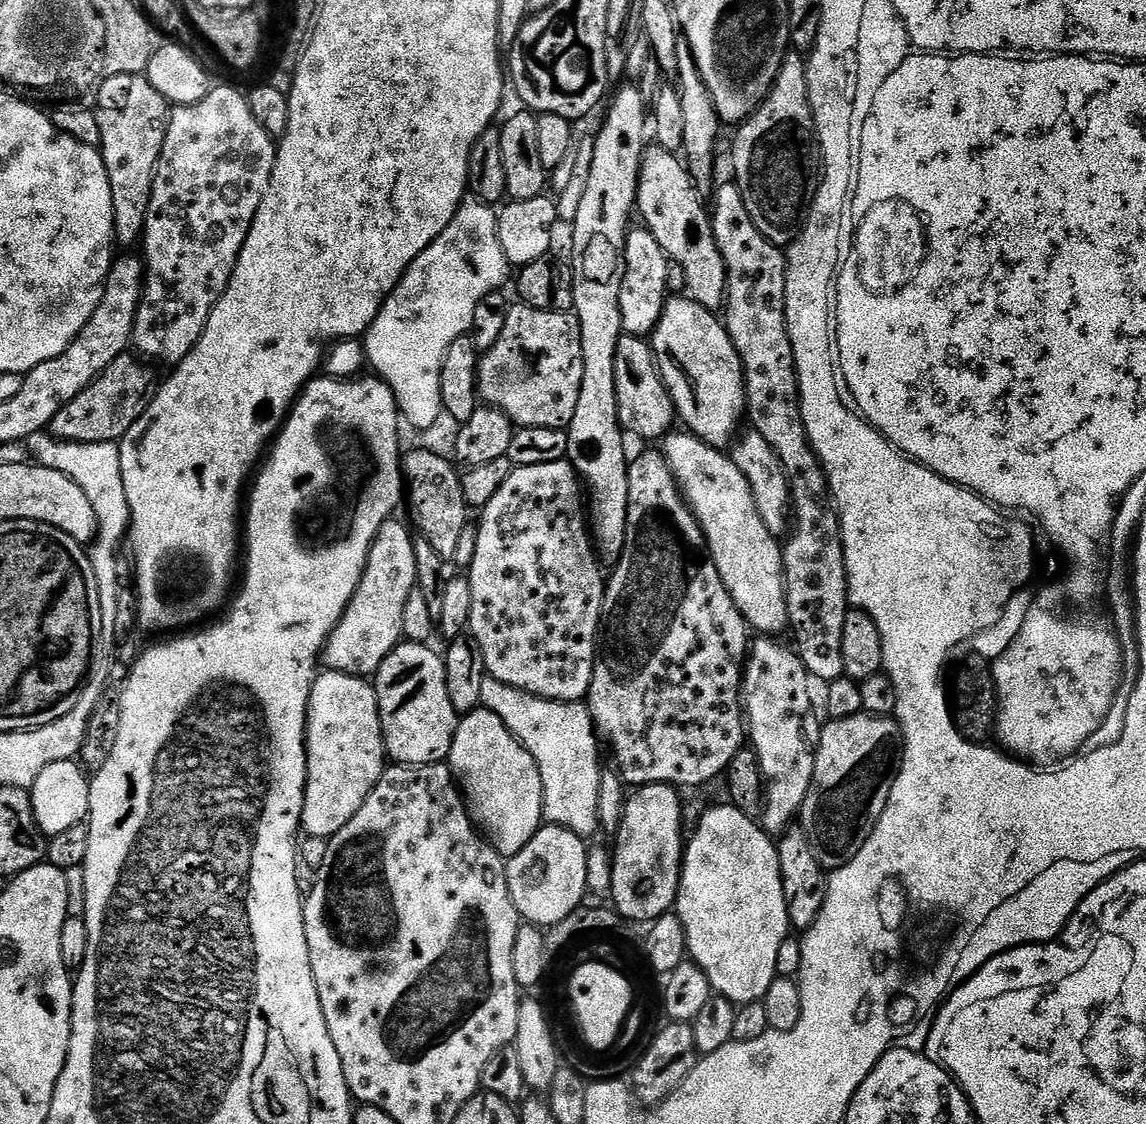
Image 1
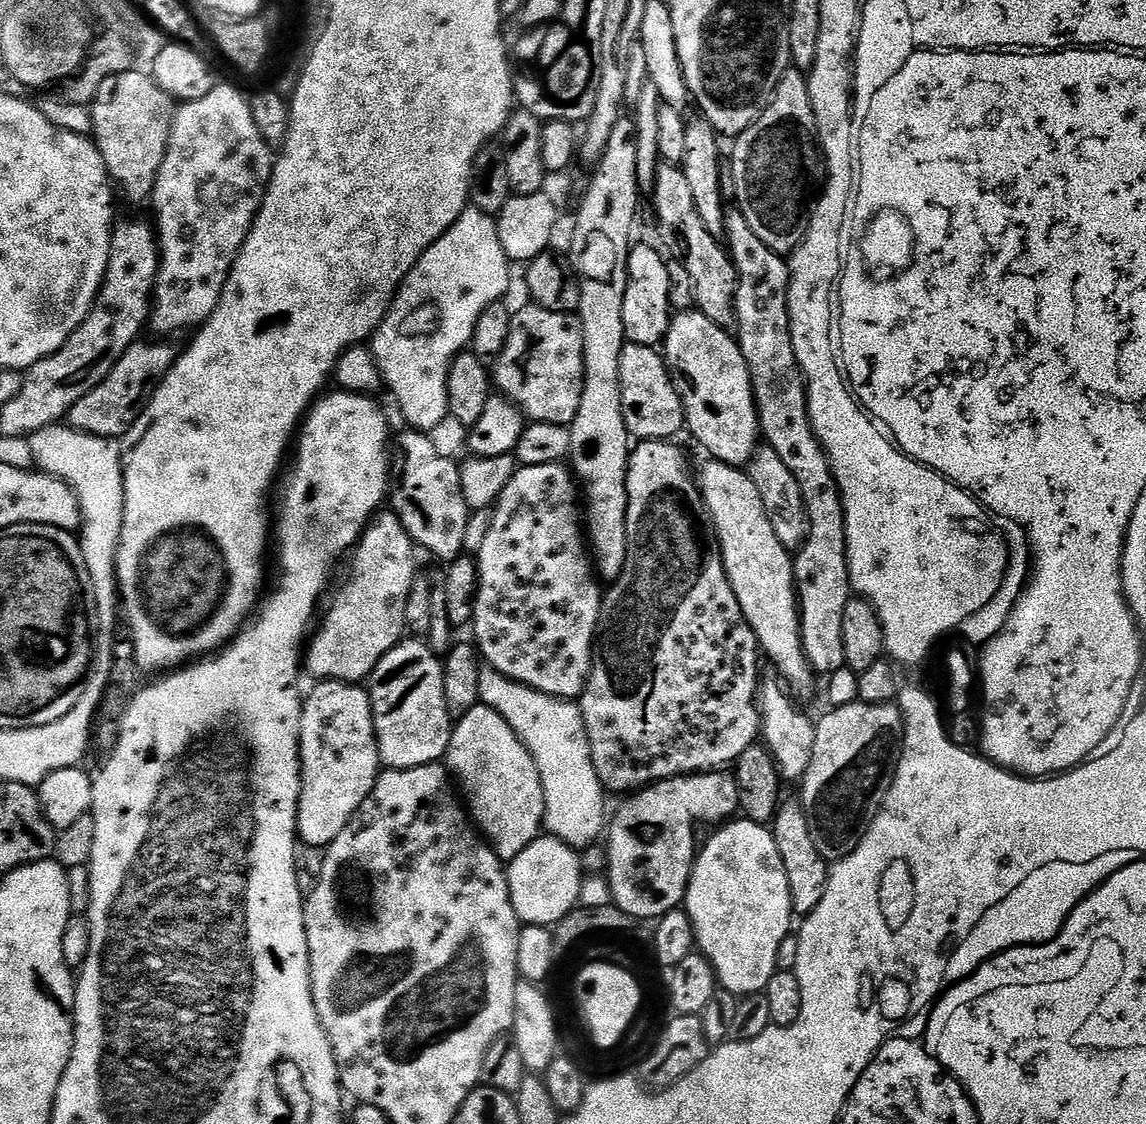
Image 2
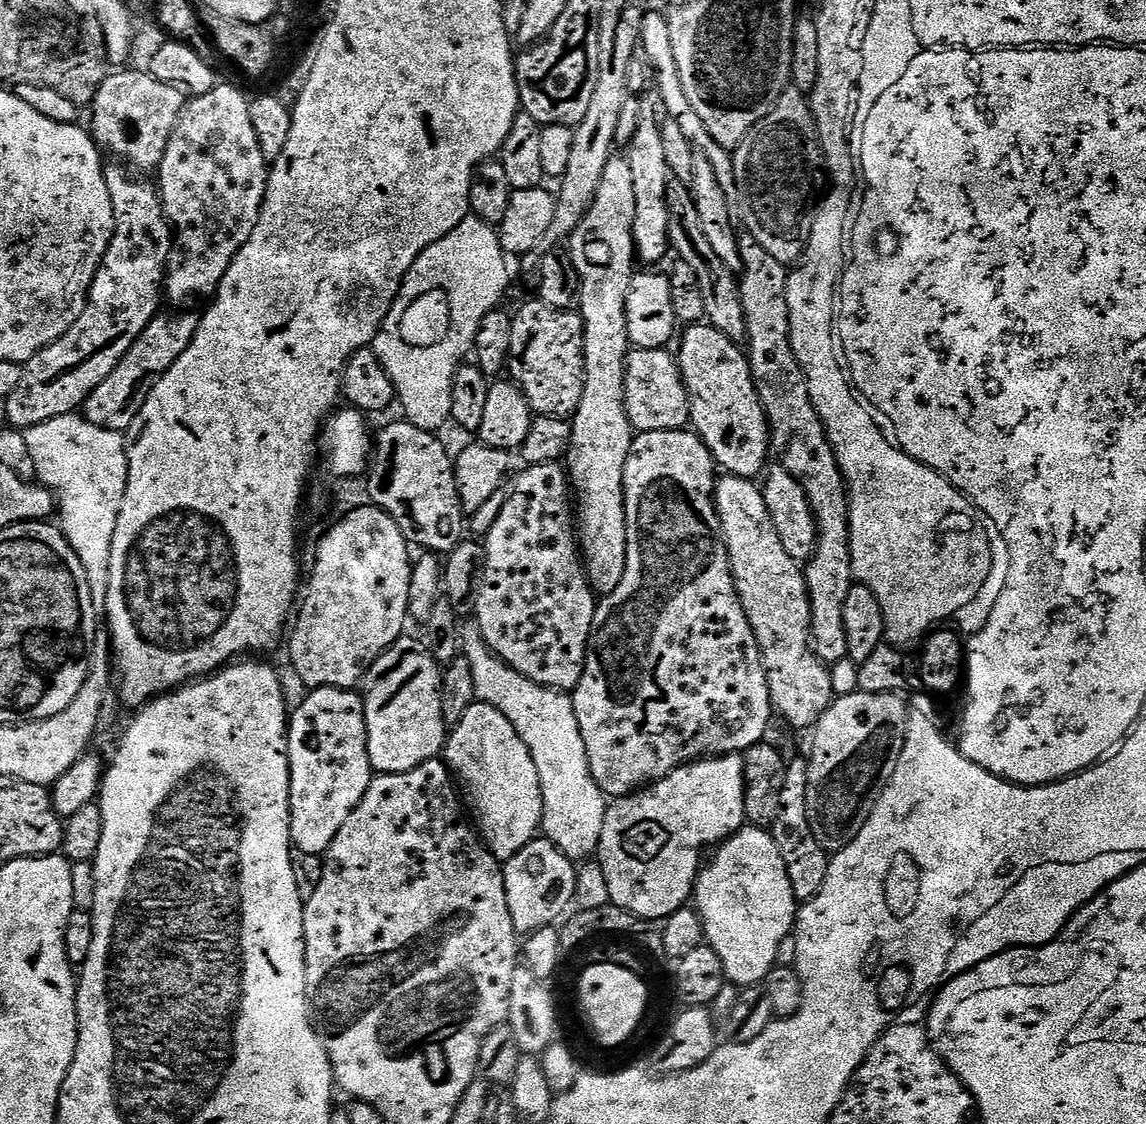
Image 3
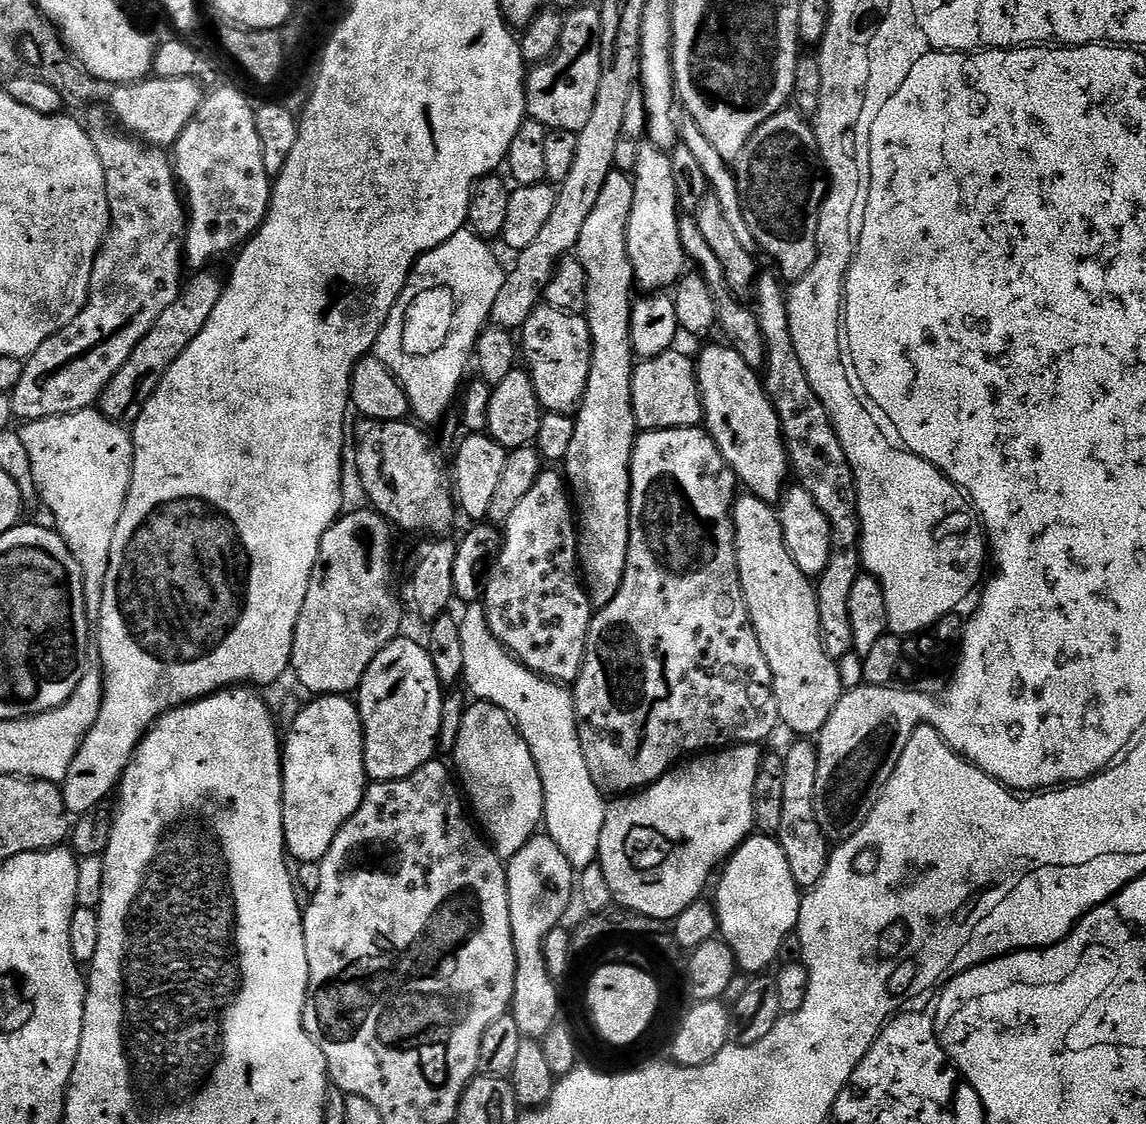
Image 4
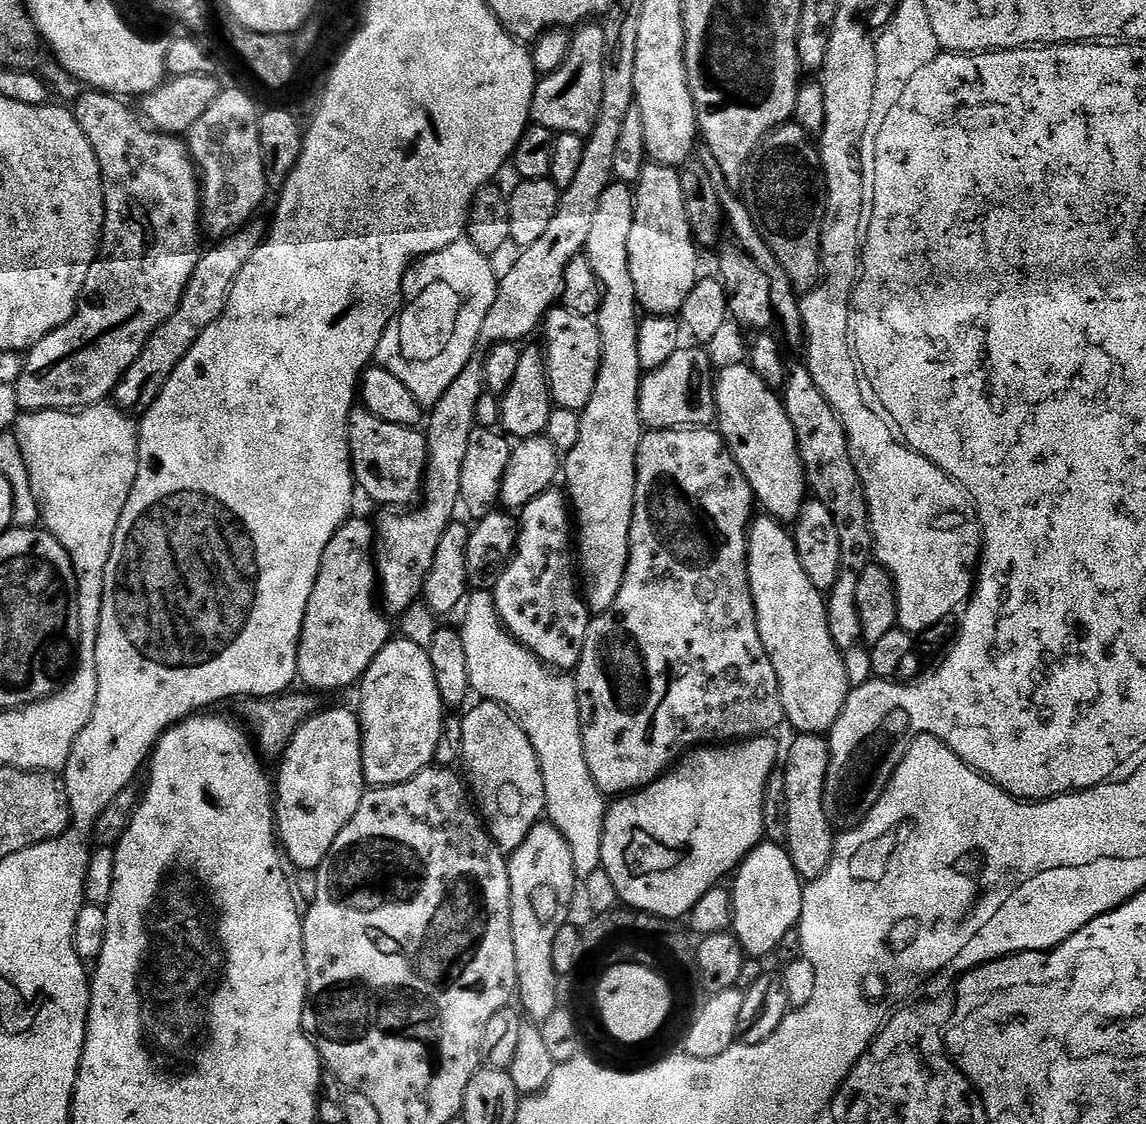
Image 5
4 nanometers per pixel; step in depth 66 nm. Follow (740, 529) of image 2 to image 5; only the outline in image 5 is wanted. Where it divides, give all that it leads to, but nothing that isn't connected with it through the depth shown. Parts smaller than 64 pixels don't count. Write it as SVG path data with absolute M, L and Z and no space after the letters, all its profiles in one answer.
M767 514L757 515L753 519L748 529L748 581L754 598L762 646L766 646L774 674L778 674L785 721L789 725L792 723L800 734L824 734L832 729L848 701L850 685L846 678L844 654L834 638L830 638L825 593L819 592L814 582L806 578L806 570L802 570L802 562L798 562L793 533L784 528L787 527L781 521Z

